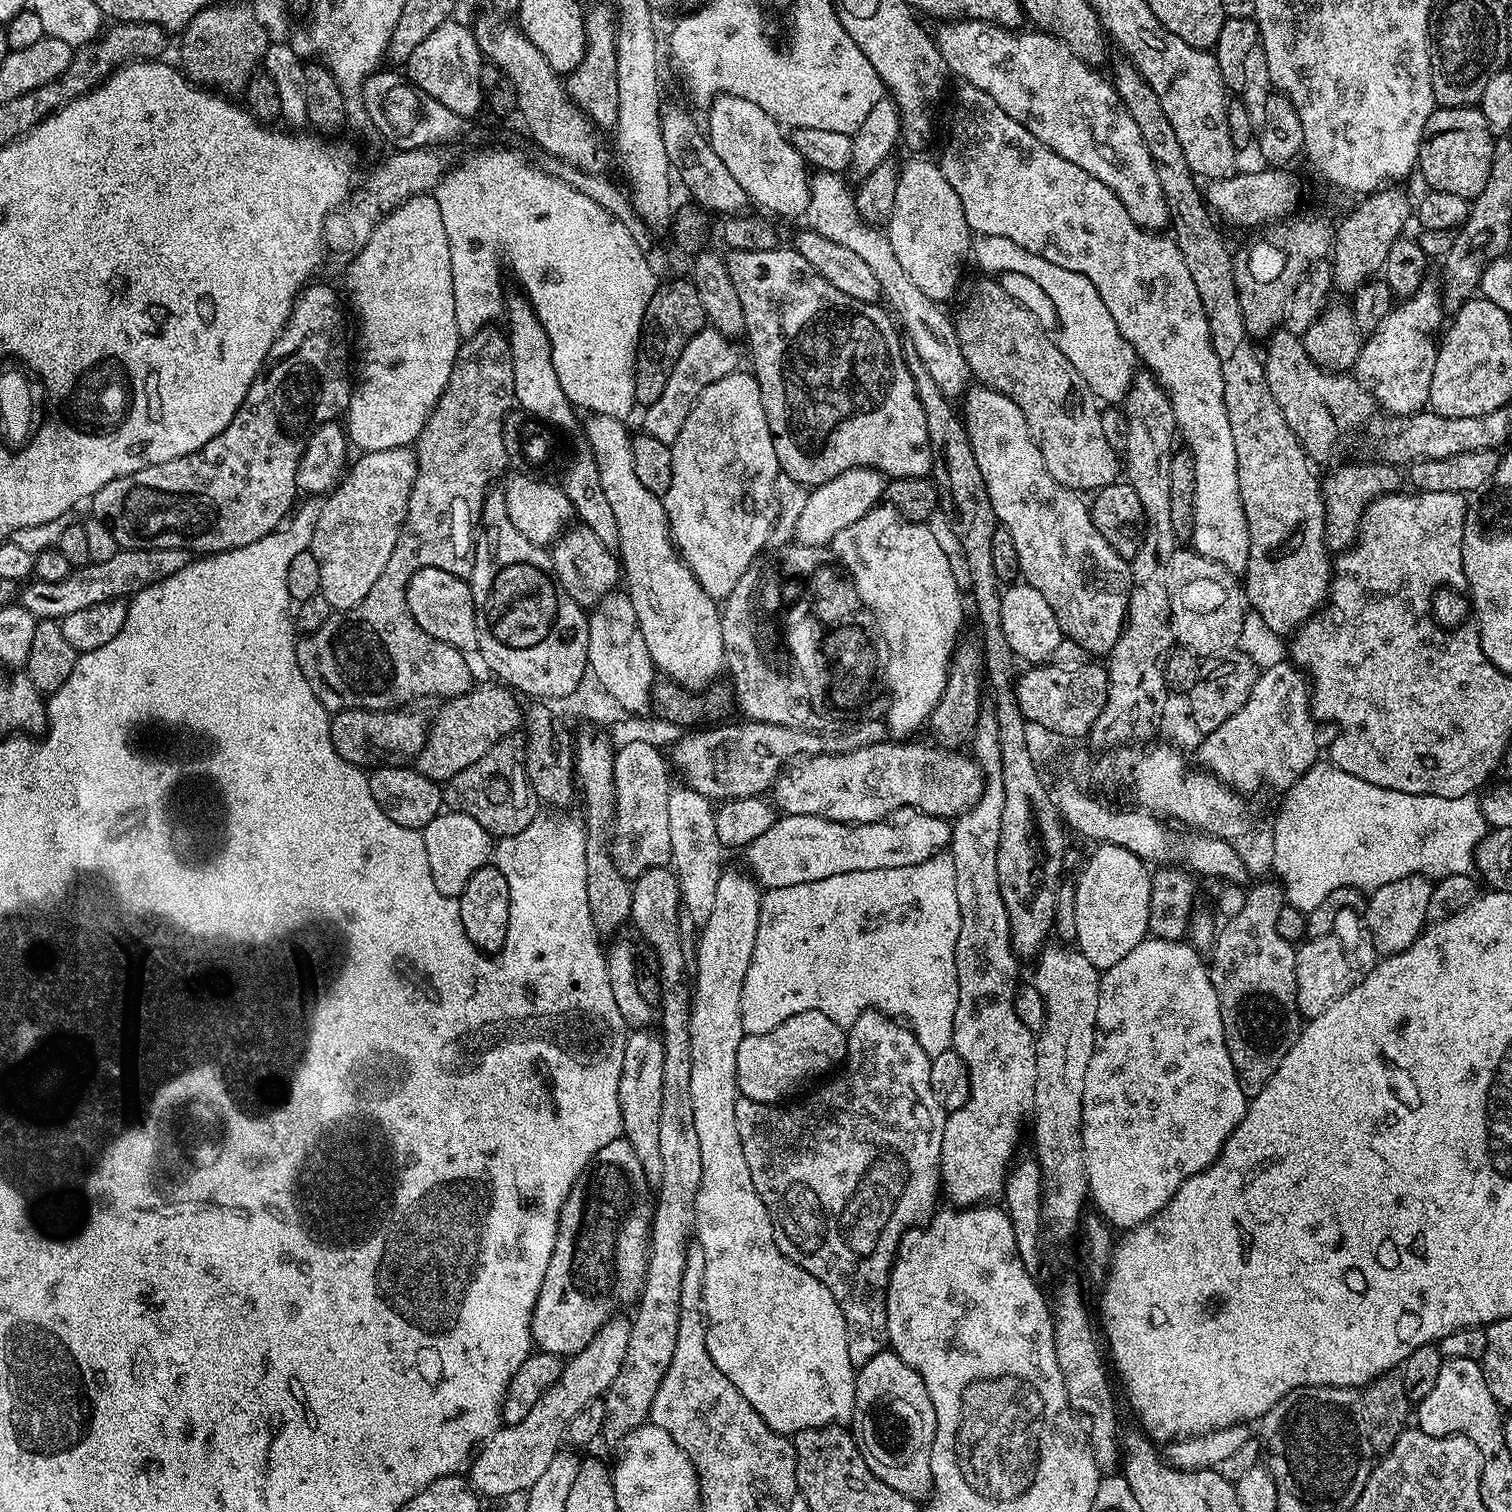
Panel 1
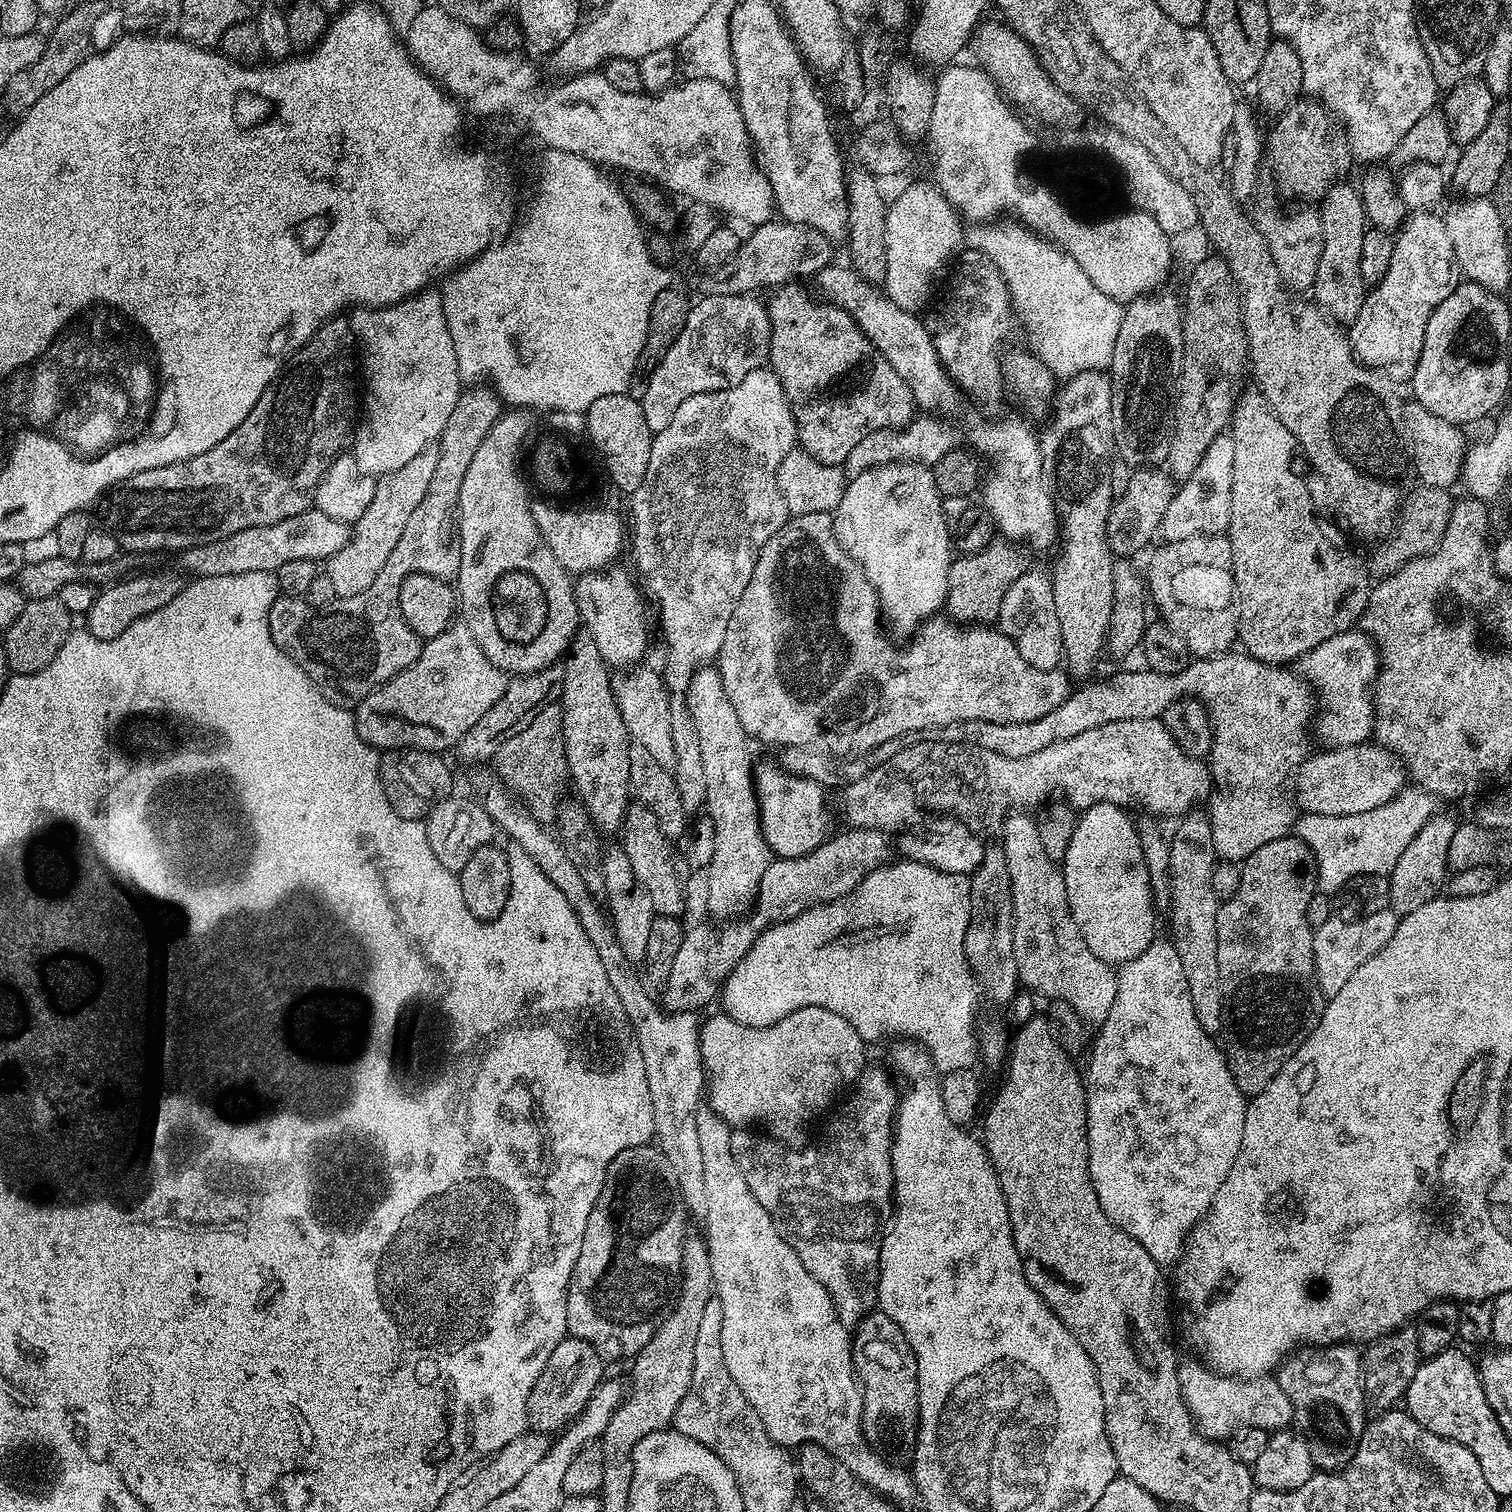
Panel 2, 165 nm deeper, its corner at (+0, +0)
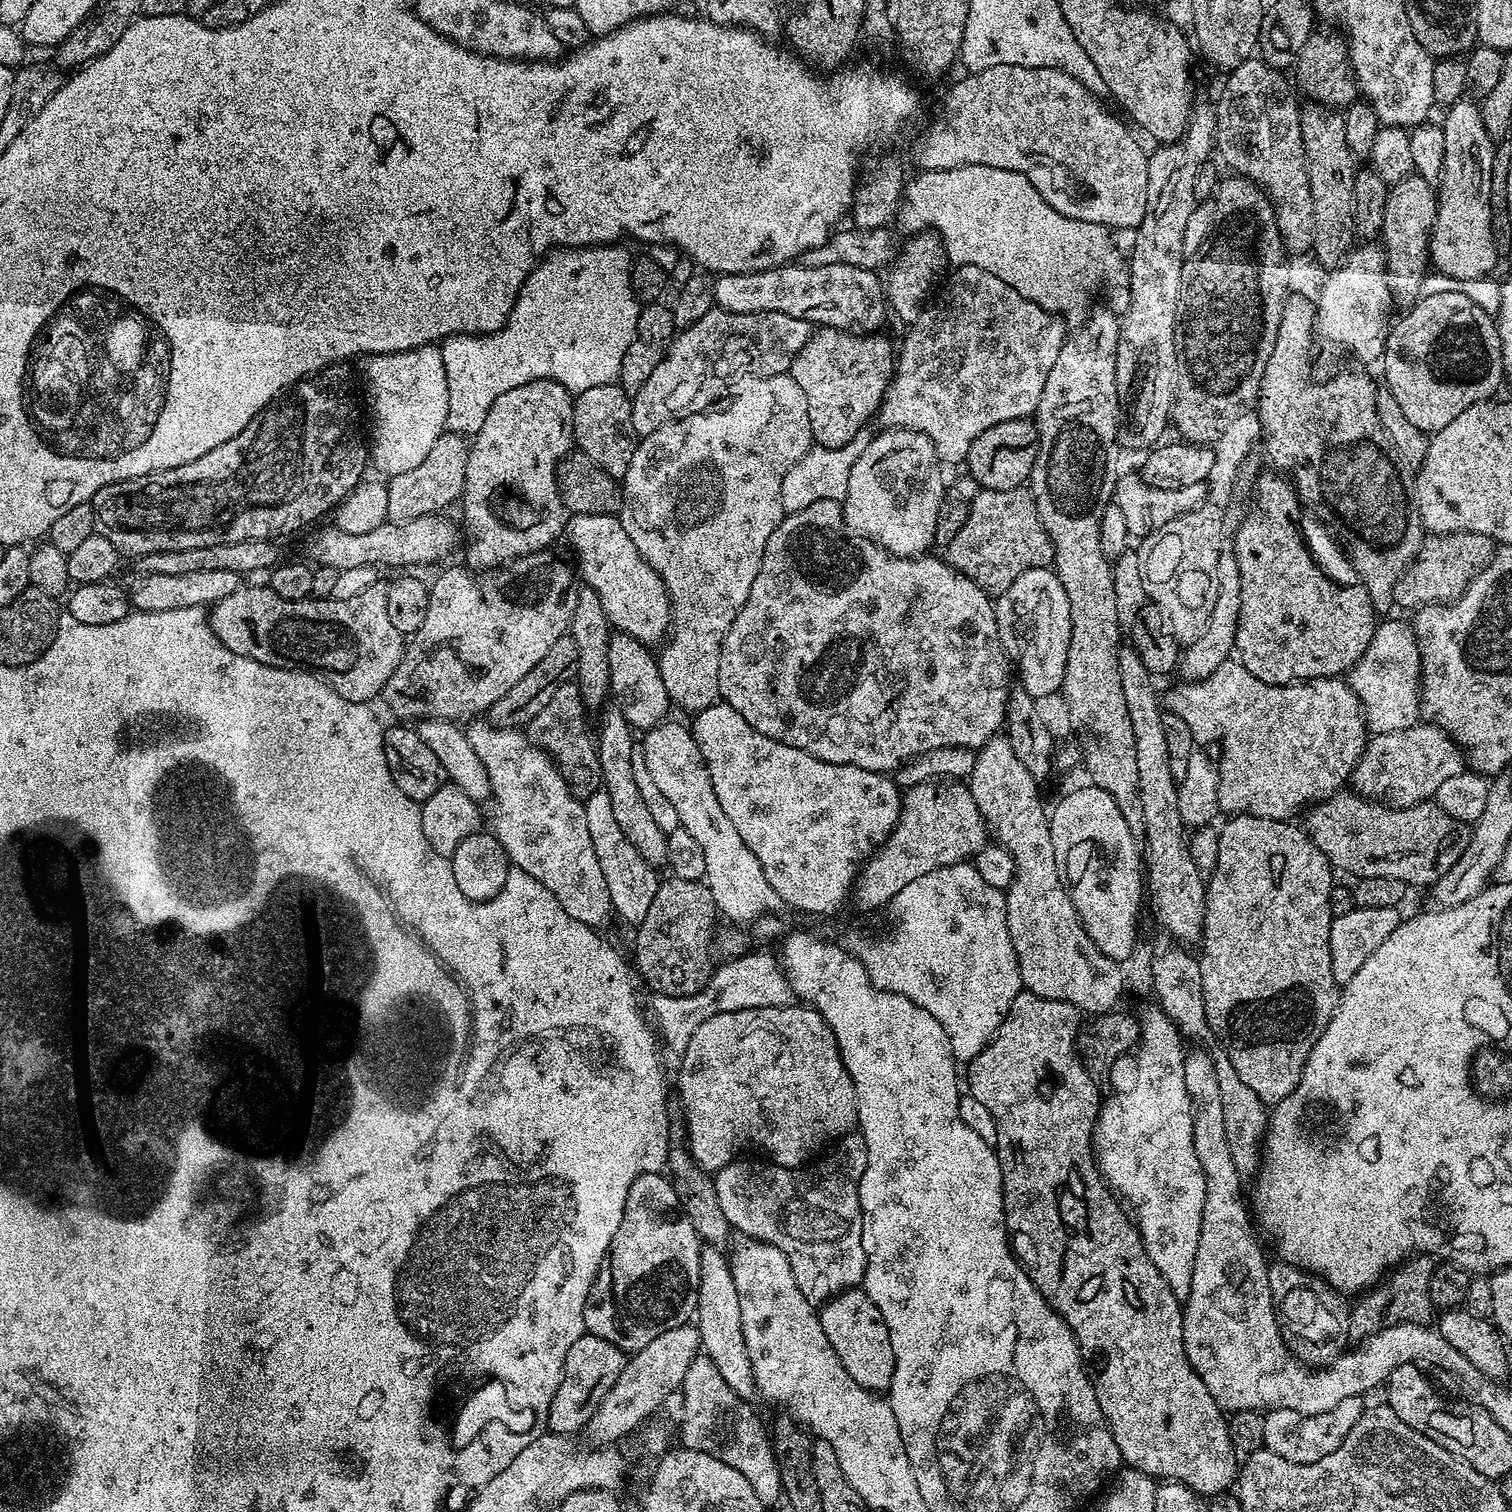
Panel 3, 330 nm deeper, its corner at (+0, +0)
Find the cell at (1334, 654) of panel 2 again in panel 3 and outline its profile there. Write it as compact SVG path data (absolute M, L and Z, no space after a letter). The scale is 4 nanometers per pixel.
M1381 619L1370 646L1366 646L1366 654L1358 658L1346 679L1364 708L1369 733L1390 734L1390 730L1406 730L1418 723L1421 719L1420 651L1411 623Z

